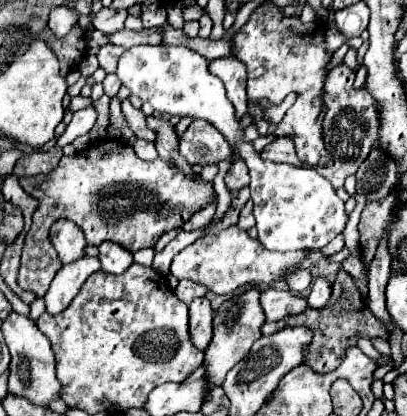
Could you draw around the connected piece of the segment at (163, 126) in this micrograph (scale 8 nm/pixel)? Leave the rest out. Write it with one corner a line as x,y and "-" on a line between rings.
147,117
147,125
149,129
153,129
157,133
157,151
159,151
159,157
173,163
175,167
179,167
183,173
191,173
193,167
181,157
179,153
179,137
173,129
173,125
167,121
167,119
159,119
159,117

